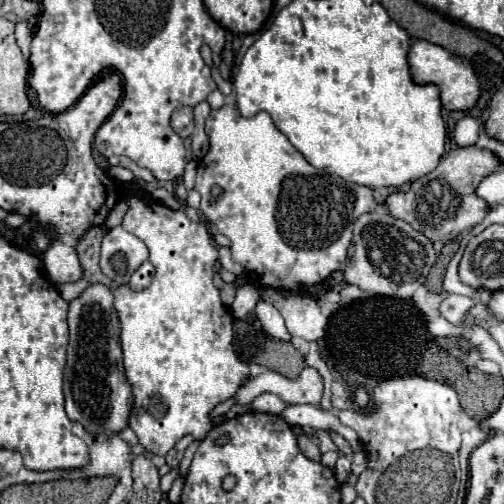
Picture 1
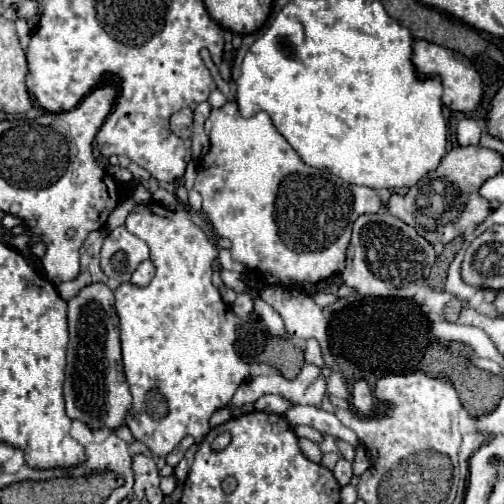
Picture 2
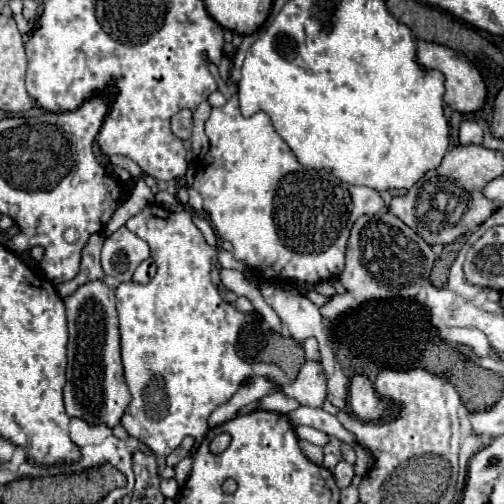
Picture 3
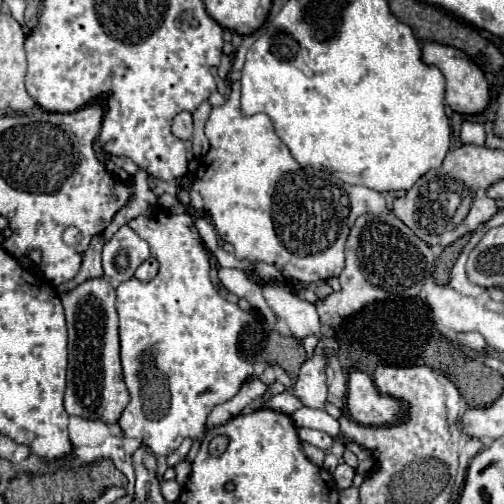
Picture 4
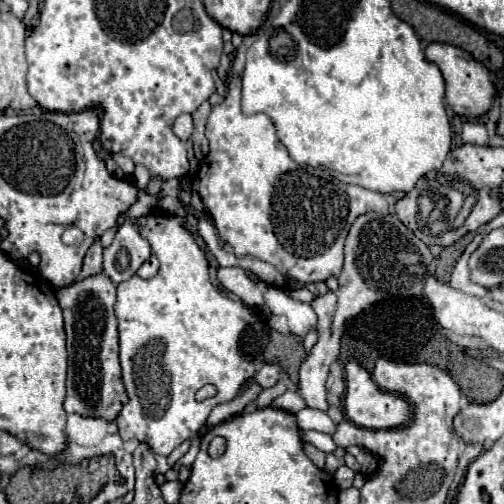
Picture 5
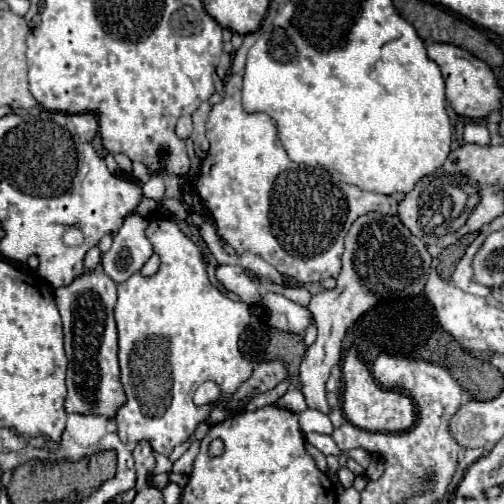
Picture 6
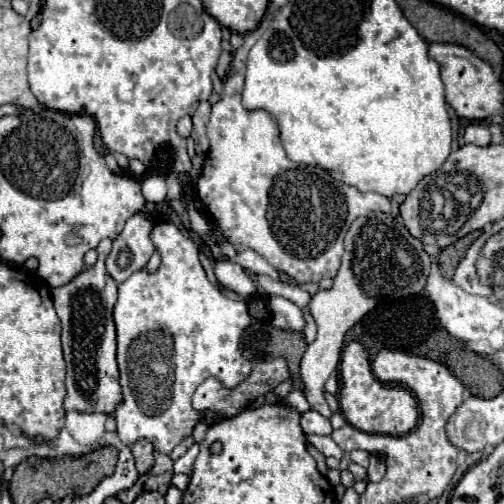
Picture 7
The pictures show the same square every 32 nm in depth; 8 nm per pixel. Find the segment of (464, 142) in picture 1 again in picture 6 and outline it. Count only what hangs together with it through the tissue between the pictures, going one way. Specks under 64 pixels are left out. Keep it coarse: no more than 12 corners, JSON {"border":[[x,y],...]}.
{"border":[[468,122],[464,126],[464,142],[486,146],[490,142],[484,124]]}

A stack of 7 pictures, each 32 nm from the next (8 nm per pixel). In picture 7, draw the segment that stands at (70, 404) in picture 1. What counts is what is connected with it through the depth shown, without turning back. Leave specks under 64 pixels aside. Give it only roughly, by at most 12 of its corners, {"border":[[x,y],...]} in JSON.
{"border":[[96,266],[52,290],[66,410],[122,402],[112,318],[118,284]]}

